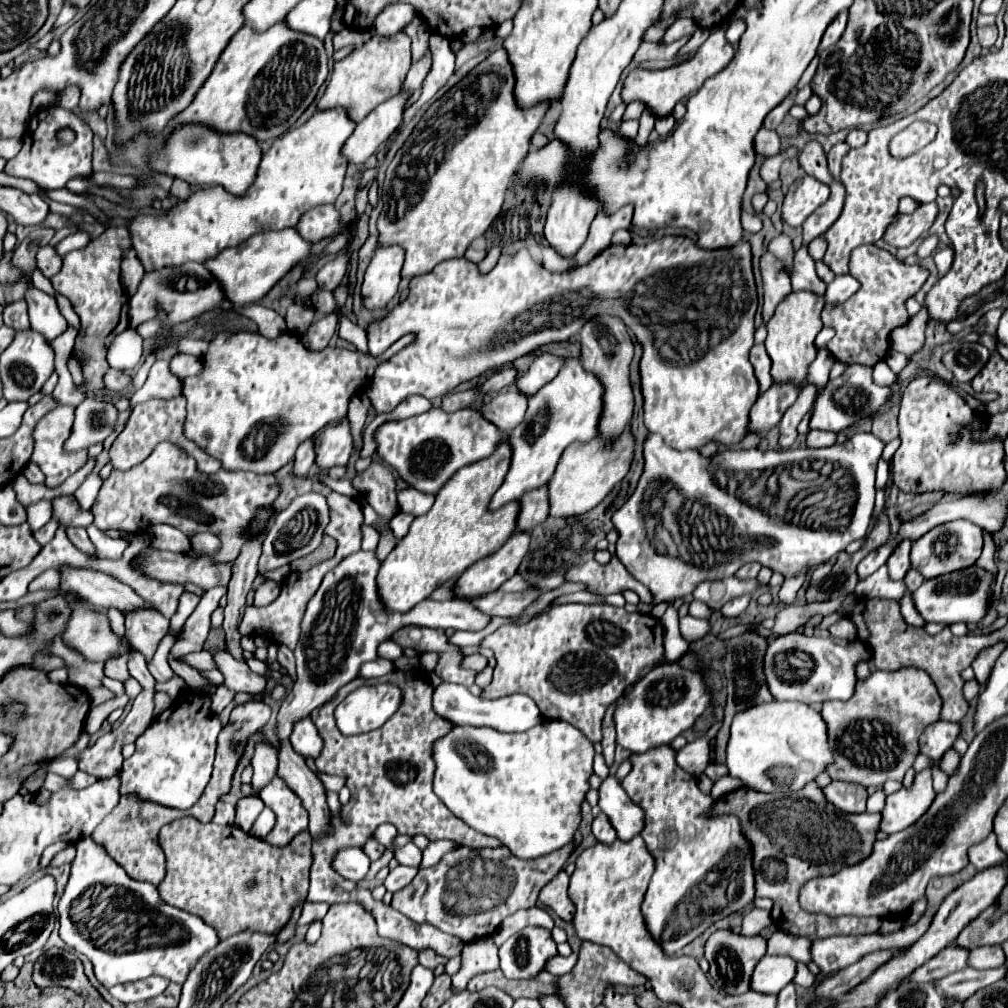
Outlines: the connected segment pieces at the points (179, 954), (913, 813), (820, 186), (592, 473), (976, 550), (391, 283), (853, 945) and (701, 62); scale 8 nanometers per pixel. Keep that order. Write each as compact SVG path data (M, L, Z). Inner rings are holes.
M91 838L77 842L71 876L59 900L59 916L61 940L93 962L95 976L105 988L153 974L182 985L199 958L219 942L217 932L201 918L165 904L153 884L129 878Z
M925 768L919 774L915 774L915 780L909 788L901 786L901 790L885 798L879 830L883 830L885 834L905 830L925 814L933 798L935 798L935 790L931 780L931 770Z
M797 178L783 202L783 220L791 226L803 224L827 198L831 190L823 182L817 182L817 178Z
M629 428L621 434L621 438L609 446L603 446L599 438L593 438L587 444L573 444L565 454L561 454L561 466L557 466L557 474L549 480L549 516L553 518L569 518L579 516L595 508L617 482L623 480L623 476L629 470L633 456L633 436Z
M965 520L945 522L913 542L911 566L917 568L929 580L929 578L947 574L951 570L973 566L975 560L981 556L981 548L983 548L983 534L979 526L973 526L973 522L965 522ZM941 538L943 538L943 552L941 552Z
M399 246L377 248L369 262L365 280L361 286L363 306L369 310L383 310L387 302L397 294L399 272L403 266L403 250Z
M927 908L923 912L923 916L919 918L917 924L913 926L905 926L899 932L891 932L891 934L869 934L869 936L833 936L833 938L825 938L825 940L813 940L811 944L811 960L821 968L823 974L833 974L837 970L843 970L847 966L851 966L853 962L857 962L861 956L877 952L877 950L891 950L891 948L909 948L913 942L917 942L921 938L921 934L929 928L931 918L935 914L935 908Z
M725 28L711 30L709 38L699 46L699 50L695 52L695 56L691 60L687 60L687 62L679 64L679 66L665 68L665 70L643 70L643 68L635 68L627 76L627 80L623 84L623 102L629 104L633 100L641 100L645 106L651 108L651 112L655 116L667 116L667 114L671 114L673 106L681 98L697 92L707 78L711 78L713 74L719 74L725 68L725 64L729 64L733 60L733 54L735 54L735 50L727 42L727 38L725 38Z

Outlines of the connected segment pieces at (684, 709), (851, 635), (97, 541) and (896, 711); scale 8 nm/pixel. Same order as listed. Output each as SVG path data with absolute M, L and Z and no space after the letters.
M657 666L633 684L633 690L615 704L617 742L631 752L645 752L653 746L669 744L675 736L689 730L709 706L709 694L699 674L681 666Z
M843 618L843 620L839 620L837 624L833 624L831 628L831 634L833 636L837 636L837 638L847 638L847 640L857 640L857 628L855 628L855 624L849 620L849 618Z
M89 526L87 534L97 550L97 558L107 558L107 560L119 560L125 552L125 548L129 546L129 540L121 540L121 538L109 538L105 536L101 530Z
M901 668L901 670L877 670L871 672L867 680L857 680L855 694L849 702L825 702L821 716L827 724L829 748L833 750L833 764L825 768L831 778L847 780L861 784L865 788L875 786L881 788L889 778L903 780L905 772L911 768L915 756L919 754L917 738L923 728L935 722L941 714L941 698L929 674L919 668Z

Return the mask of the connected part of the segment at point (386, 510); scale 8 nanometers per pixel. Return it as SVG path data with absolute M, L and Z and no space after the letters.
M375 460L365 472L357 474L353 486L373 506L381 526L391 526L391 520L401 512L395 494L395 476L389 466Z

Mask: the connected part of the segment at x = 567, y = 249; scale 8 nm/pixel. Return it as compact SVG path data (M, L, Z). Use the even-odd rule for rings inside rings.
M575 182L563 184L561 188L551 192L551 208L547 214L547 224L545 224L545 240L549 242L553 250L557 250L557 254L565 258L573 256L583 246L595 214L597 214L597 202L593 198L585 196Z

